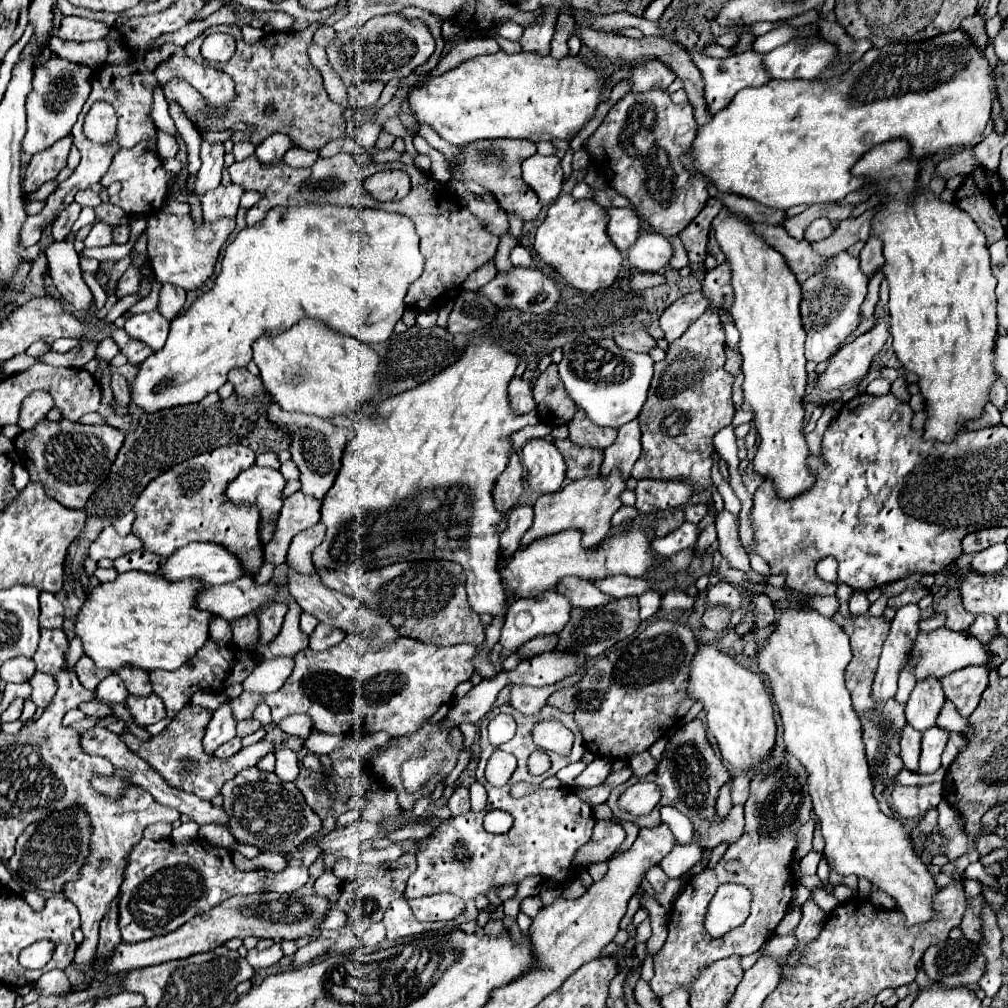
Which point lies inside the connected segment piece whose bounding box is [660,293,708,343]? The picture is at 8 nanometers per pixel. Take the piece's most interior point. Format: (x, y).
(675, 320)

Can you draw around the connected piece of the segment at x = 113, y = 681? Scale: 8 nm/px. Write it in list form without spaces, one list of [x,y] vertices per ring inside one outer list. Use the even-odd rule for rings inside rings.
[[[110,673],[106,679],[102,679],[96,687],[96,697],[106,703],[106,705],[116,705],[126,701],[128,691],[124,687],[124,683],[116,677],[116,673]]]

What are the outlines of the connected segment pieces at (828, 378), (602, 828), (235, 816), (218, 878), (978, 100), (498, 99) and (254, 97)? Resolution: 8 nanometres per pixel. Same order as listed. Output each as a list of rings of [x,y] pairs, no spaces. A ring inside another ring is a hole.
[[[876,305],[874,327],[868,333],[856,337],[852,343],[844,345],[836,353],[836,357],[832,357],[828,369],[820,375],[818,385],[824,391],[832,391],[846,383],[862,381],[868,375],[872,359],[882,351],[886,339],[888,339],[886,311],[882,305]]]
[[[596,821],[594,835],[588,845],[582,845],[574,857],[574,867],[584,867],[590,863],[608,861],[622,845],[626,833],[616,821]]]
[[[258,767],[244,769],[236,773],[222,787],[224,811],[228,815],[230,833],[248,845],[254,845],[262,851],[286,855],[298,849],[308,837],[312,837],[320,827],[318,815],[306,805],[304,795],[294,783],[282,783],[274,773],[264,773]]]
[[[142,839],[126,857],[126,869],[124,869],[124,881],[120,885],[120,933],[122,939],[126,943],[138,943],[138,941],[146,941],[158,935],[166,935],[174,929],[178,929],[180,925],[184,925],[188,919],[196,917],[198,913],[204,913],[216,905],[220,905],[222,901],[226,901],[228,897],[234,895],[250,895],[250,893],[258,893],[264,887],[270,887],[272,891],[278,893],[294,893],[298,891],[306,881],[308,881],[308,867],[288,867],[282,873],[258,873],[258,871],[238,871],[232,865],[232,853],[224,847],[216,847],[210,845],[206,841],[194,841],[188,845],[180,845],[174,843],[172,839],[160,839],[160,841],[150,841],[150,839]]]
[[[962,29],[950,31],[950,33],[940,33],[932,39],[924,39],[924,41],[914,41],[914,43],[890,43],[884,45],[880,49],[872,47],[870,51],[864,53],[864,57],[860,61],[854,61],[850,69],[846,69],[844,73],[836,75],[836,77],[828,77],[828,79],[792,79],[792,81],[784,81],[784,79],[772,79],[762,87],[748,87],[742,89],[728,107],[724,107],[722,111],[718,111],[710,123],[706,123],[704,127],[698,129],[698,135],[694,139],[692,151],[690,151],[690,167],[696,167],[702,175],[706,175],[710,181],[714,181],[714,185],[720,191],[728,191],[728,193],[736,193],[748,199],[754,199],[762,205],[768,205],[772,209],[790,209],[794,205],[814,205],[814,203],[834,203],[834,201],[842,201],[848,193],[858,191],[866,185],[866,177],[856,177],[850,173],[852,165],[864,155],[864,151],[868,151],[874,145],[882,145],[886,141],[894,141],[894,139],[906,139],[910,145],[910,159],[924,159],[924,157],[932,157],[932,155],[942,155],[950,149],[960,149],[960,147],[970,147],[976,139],[980,139],[980,135],[984,133],[988,121],[990,121],[990,113],[992,113],[992,101],[998,99],[998,79],[1000,75],[996,75],[996,71],[990,67],[984,51],[980,47],[976,47],[976,43],[970,39],[970,35]]]
[[[502,49],[492,55],[480,55],[464,61],[462,65],[446,71],[440,77],[430,77],[424,87],[416,89],[408,101],[410,109],[416,115],[416,121],[428,123],[434,131],[448,143],[460,147],[478,139],[528,139],[532,143],[564,139],[576,135],[584,125],[596,115],[600,95],[608,83],[604,69],[590,65],[580,55],[566,55],[564,59],[554,59],[552,55],[536,55],[520,51],[514,55],[504,53]]]
[[[312,23],[304,31],[270,31],[266,33],[258,43],[246,43],[242,39],[242,31],[236,25],[214,25],[208,27],[204,33],[200,33],[194,41],[186,45],[186,53],[190,59],[204,63],[200,55],[200,45],[210,33],[230,33],[236,39],[236,55],[224,63],[218,65],[220,71],[228,73],[236,83],[236,99],[232,103],[230,113],[220,119],[220,123],[204,123],[202,127],[210,131],[226,131],[234,127],[236,123],[252,123],[256,125],[256,133],[232,133],[232,141],[250,141],[254,145],[260,145],[266,137],[272,133],[286,133],[296,147],[304,147],[310,151],[320,151],[328,141],[340,139],[346,135],[346,107],[340,103],[334,103],[322,83],[320,71],[310,63],[308,47],[312,43],[312,37],[320,23]],[[264,105],[274,105],[274,113],[264,113]]]

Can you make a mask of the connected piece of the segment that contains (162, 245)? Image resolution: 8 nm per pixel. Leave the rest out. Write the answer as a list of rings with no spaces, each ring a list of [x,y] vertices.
[[[154,213],[148,217],[148,261],[154,271],[154,279],[160,283],[174,283],[186,291],[198,289],[212,275],[220,249],[228,235],[234,231],[234,219],[220,219],[216,223],[204,223],[196,227],[190,215],[164,215]]]

